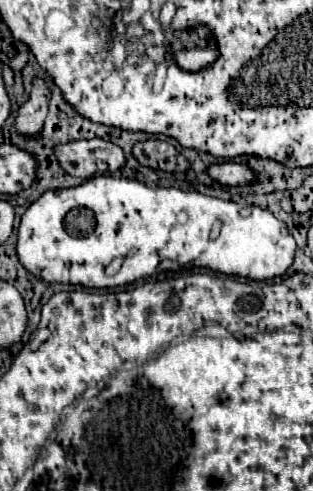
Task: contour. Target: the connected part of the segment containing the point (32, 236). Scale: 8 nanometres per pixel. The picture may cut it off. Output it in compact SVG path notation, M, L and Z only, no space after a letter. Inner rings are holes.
M93 176L75 188L47 190L23 214L19 224L17 254L19 262L47 282L78 284L85 288L115 288L151 276L159 262L169 258L181 266L211 268L227 276L243 276L249 280L271 280L283 276L293 264L297 244L285 222L259 206L235 204L199 192L183 192L179 188L151 188L143 182L113 176ZM221 220L217 238L211 238L213 224ZM113 262L121 262L119 268Z

